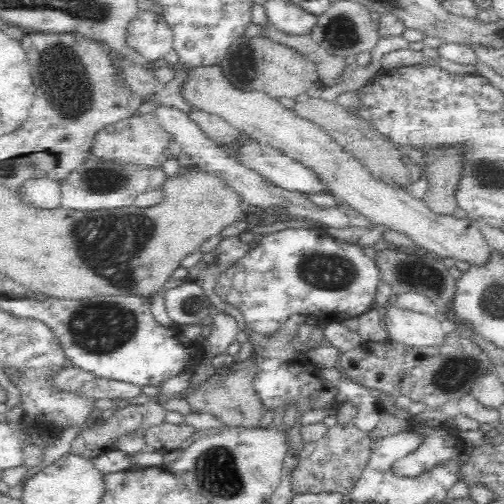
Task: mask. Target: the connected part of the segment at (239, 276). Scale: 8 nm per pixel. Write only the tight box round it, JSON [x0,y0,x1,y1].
[216,226,380,333]

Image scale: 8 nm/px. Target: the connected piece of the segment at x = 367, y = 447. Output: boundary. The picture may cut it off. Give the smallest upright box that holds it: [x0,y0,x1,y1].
[291,421,373,494]

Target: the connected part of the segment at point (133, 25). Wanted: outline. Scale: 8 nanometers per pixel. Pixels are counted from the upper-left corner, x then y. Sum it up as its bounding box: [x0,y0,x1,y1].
[127,9,173,63]

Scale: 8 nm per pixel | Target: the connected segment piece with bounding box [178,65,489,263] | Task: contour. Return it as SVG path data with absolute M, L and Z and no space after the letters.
M220 65L196 67L188 69L188 76L184 78L182 86L178 88L178 94L182 100L191 104L193 109L214 114L229 124L236 126L244 137L255 139L260 145L272 146L286 156L298 159L302 164L309 166L320 178L328 182L331 187L331 193L344 200L350 208L353 208L358 214L363 214L374 224L383 224L392 228L392 230L402 232L410 237L410 240L426 248L431 253L438 256L448 256L448 260L464 260L468 263L480 262L486 258L489 246L485 242L480 230L476 229L474 221L467 216L456 218L453 214L440 214L430 209L424 200L413 198L408 194L404 187L394 187L388 185L382 180L376 179L364 165L352 154L348 153L342 146L338 146L330 136L326 135L318 125L313 124L310 120L302 118L291 112L288 108L282 106L277 99L274 99L258 90L239 90L234 87L229 79L223 74Z

